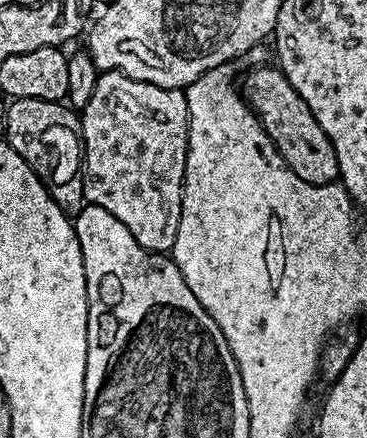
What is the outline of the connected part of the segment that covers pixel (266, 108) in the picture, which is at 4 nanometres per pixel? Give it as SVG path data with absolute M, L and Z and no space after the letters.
M280 67L253 68L243 80L243 98L249 103L254 114L261 119L261 125L265 127L266 134L271 142L279 150L283 162L303 178L308 184L320 184L329 186L340 177L339 162L335 154L335 146L323 134L323 126L315 122L315 114L299 98L295 86L287 82L287 78L281 72Z

